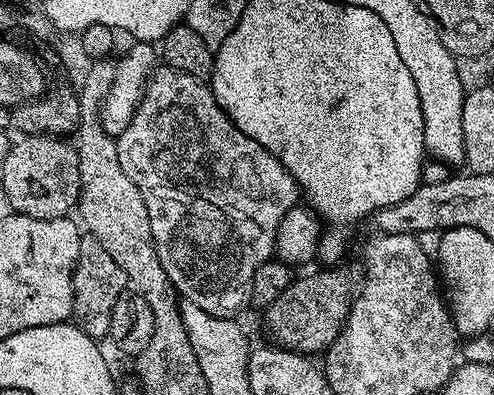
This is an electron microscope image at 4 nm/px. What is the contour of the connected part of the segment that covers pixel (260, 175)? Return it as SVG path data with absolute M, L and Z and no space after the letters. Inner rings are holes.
M168 67L154 68L137 114L131 119L131 127L116 138L116 143L119 163L123 163L127 179L139 187L143 203L147 203L159 263L163 263L163 271L167 271L167 279L171 279L174 289L178 293L185 289L180 295L184 300L201 301L195 297L193 285L189 285L189 261L227 257L243 263L243 271L251 275L251 271L259 271L262 263L274 256L277 219L293 201L293 183L281 173L273 159L235 127L204 80Z

